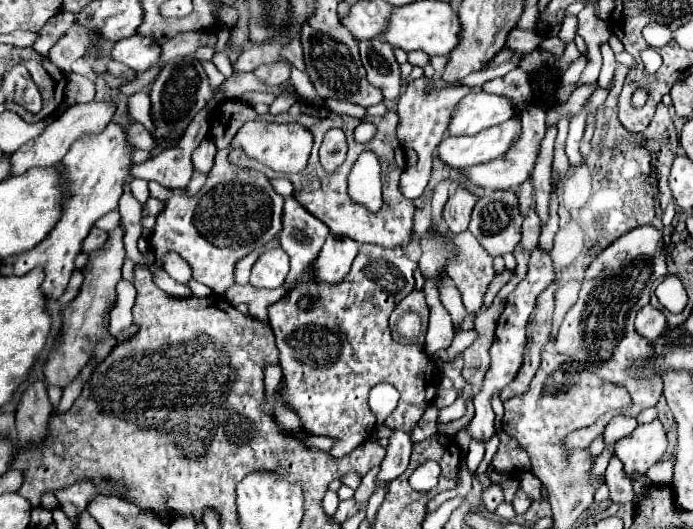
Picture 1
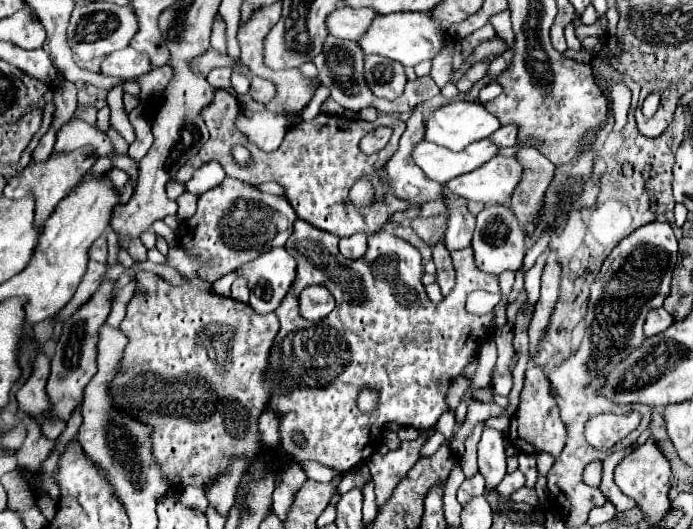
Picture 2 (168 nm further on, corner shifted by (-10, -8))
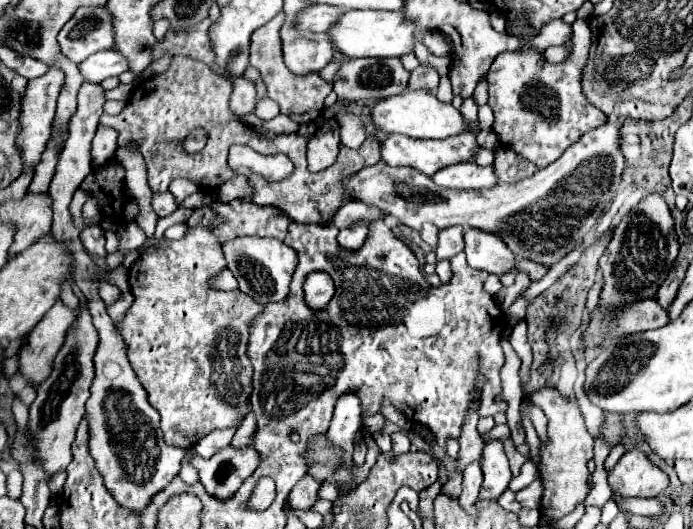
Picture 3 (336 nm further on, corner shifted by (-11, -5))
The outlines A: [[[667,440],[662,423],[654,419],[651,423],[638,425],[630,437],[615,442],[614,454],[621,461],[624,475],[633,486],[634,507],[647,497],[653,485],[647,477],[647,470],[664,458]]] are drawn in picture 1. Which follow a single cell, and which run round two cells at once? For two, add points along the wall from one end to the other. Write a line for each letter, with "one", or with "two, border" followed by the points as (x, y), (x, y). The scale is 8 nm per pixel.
A: one

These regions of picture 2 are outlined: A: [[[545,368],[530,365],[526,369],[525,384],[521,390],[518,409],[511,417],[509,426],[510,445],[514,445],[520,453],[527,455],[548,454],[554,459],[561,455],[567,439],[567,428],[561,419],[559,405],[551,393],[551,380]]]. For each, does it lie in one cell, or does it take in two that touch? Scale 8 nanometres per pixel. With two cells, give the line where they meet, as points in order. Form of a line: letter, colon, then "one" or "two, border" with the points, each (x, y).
A: one

